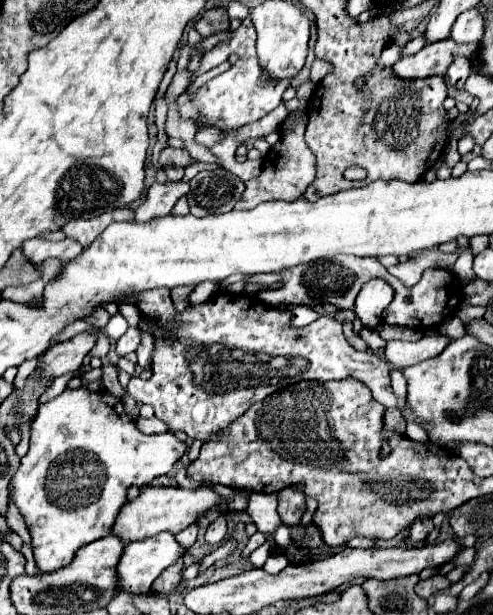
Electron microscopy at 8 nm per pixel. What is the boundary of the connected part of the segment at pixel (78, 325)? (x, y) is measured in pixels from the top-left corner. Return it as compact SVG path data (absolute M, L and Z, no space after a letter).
M77 320L77 322L73 322L73 324L69 324L55 340L53 340L53 344L55 342L63 342L63 340L69 340L69 338L73 338L73 336L77 336L77 334L81 334L83 330L93 330L93 326L91 324L87 324L85 320Z

